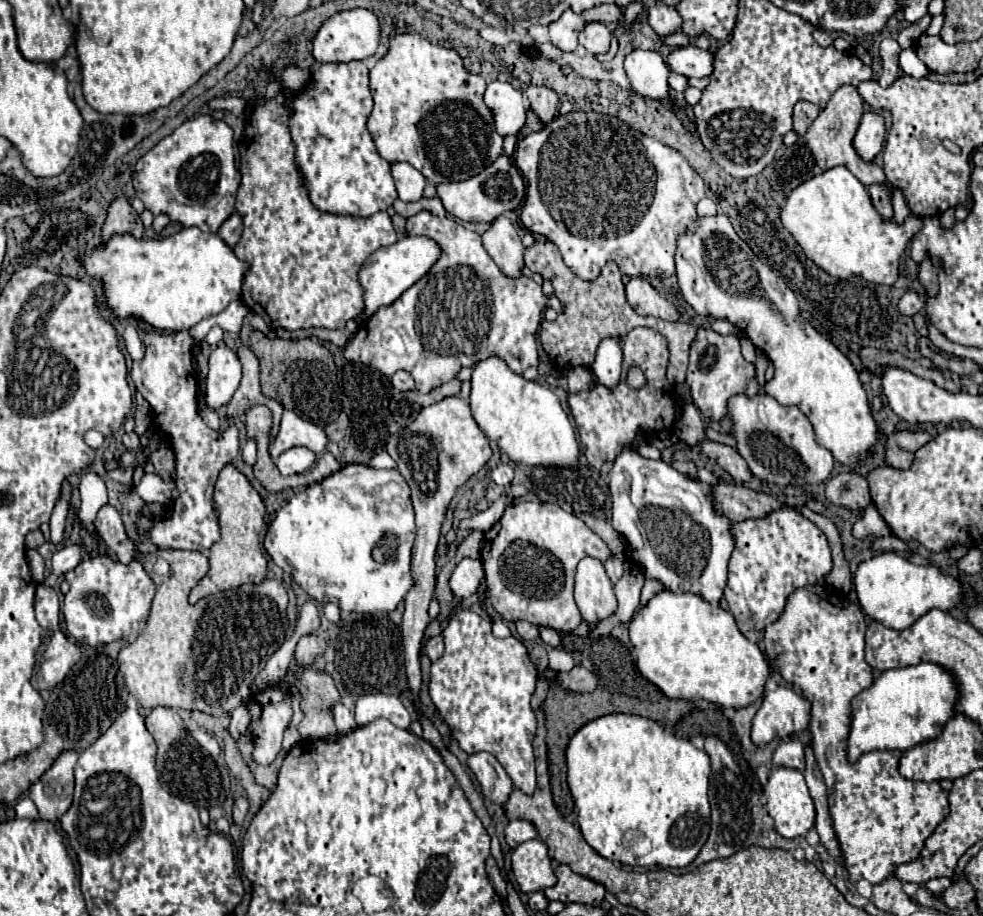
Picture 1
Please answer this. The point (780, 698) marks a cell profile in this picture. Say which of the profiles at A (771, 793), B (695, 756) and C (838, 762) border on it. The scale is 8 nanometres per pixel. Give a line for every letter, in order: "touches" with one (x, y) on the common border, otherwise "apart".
A: apart
B: apart
C: touches (807, 700)

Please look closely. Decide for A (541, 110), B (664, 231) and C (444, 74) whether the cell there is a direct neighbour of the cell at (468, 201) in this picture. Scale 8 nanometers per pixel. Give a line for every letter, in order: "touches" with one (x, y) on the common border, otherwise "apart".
A: apart
B: touches (522, 179)
C: touches (471, 177)

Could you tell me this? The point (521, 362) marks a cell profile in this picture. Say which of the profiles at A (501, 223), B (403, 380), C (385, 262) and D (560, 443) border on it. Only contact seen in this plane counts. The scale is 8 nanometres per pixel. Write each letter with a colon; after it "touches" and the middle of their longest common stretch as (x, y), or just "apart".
A: touches (495, 262)
B: touches (409, 374)
C: touches (421, 277)
D: touches (501, 360)

